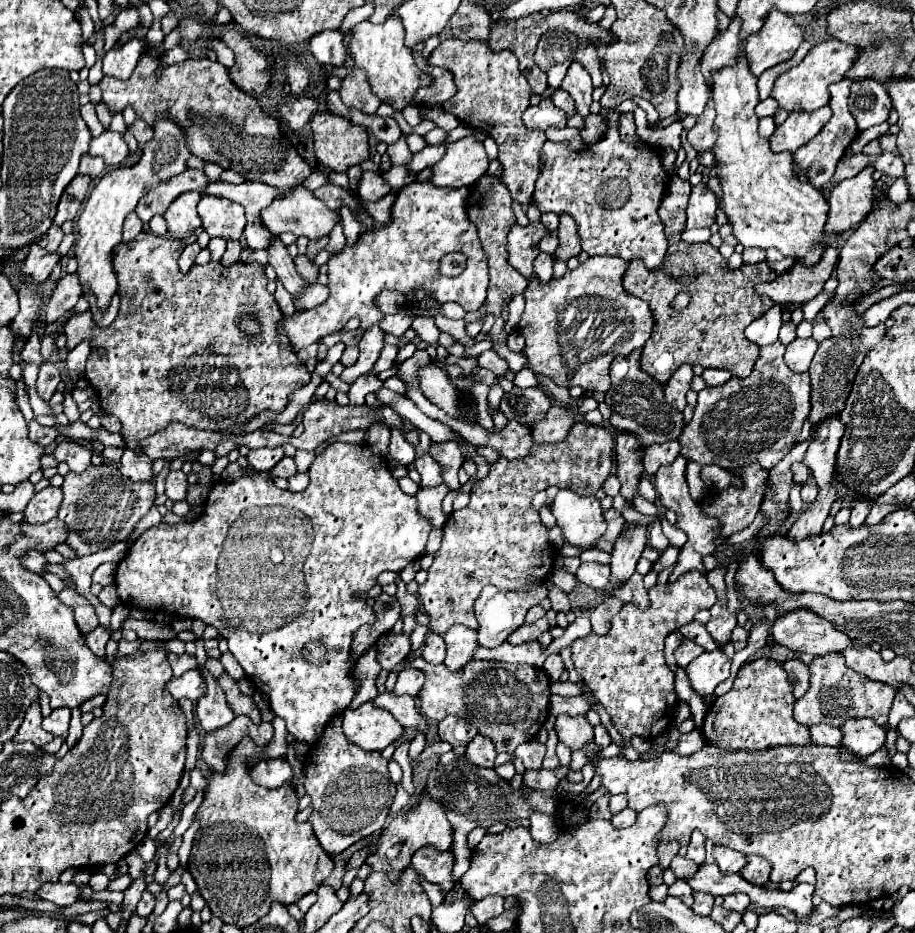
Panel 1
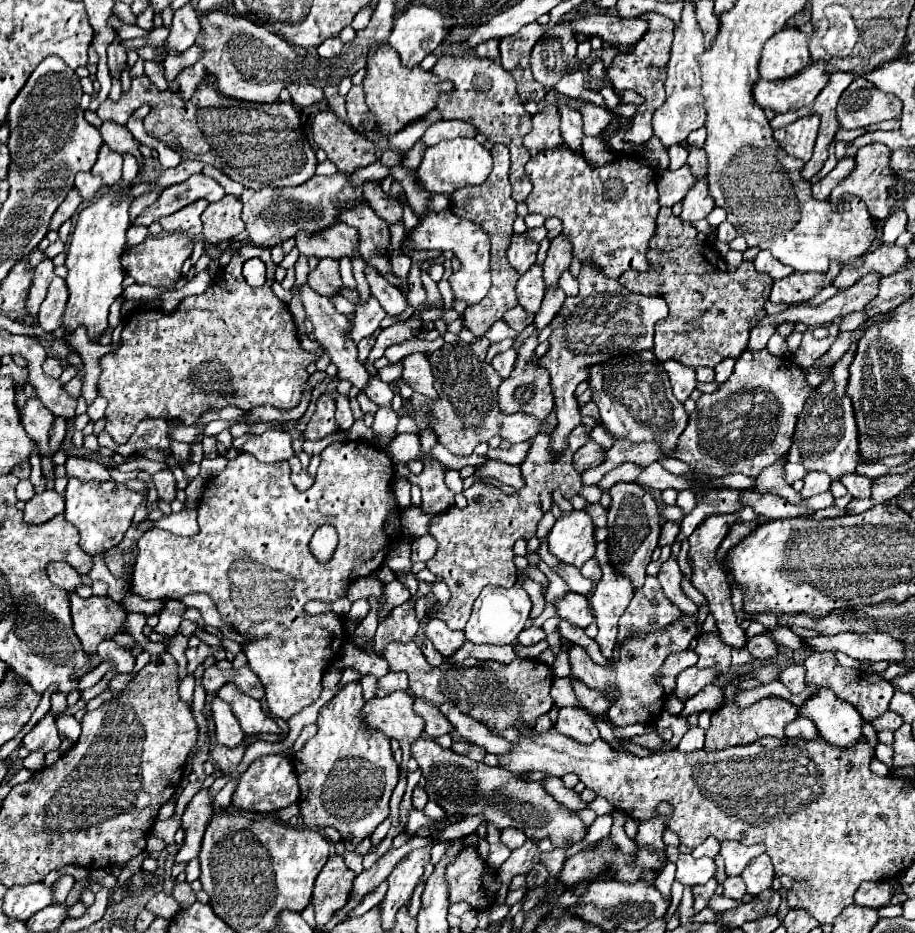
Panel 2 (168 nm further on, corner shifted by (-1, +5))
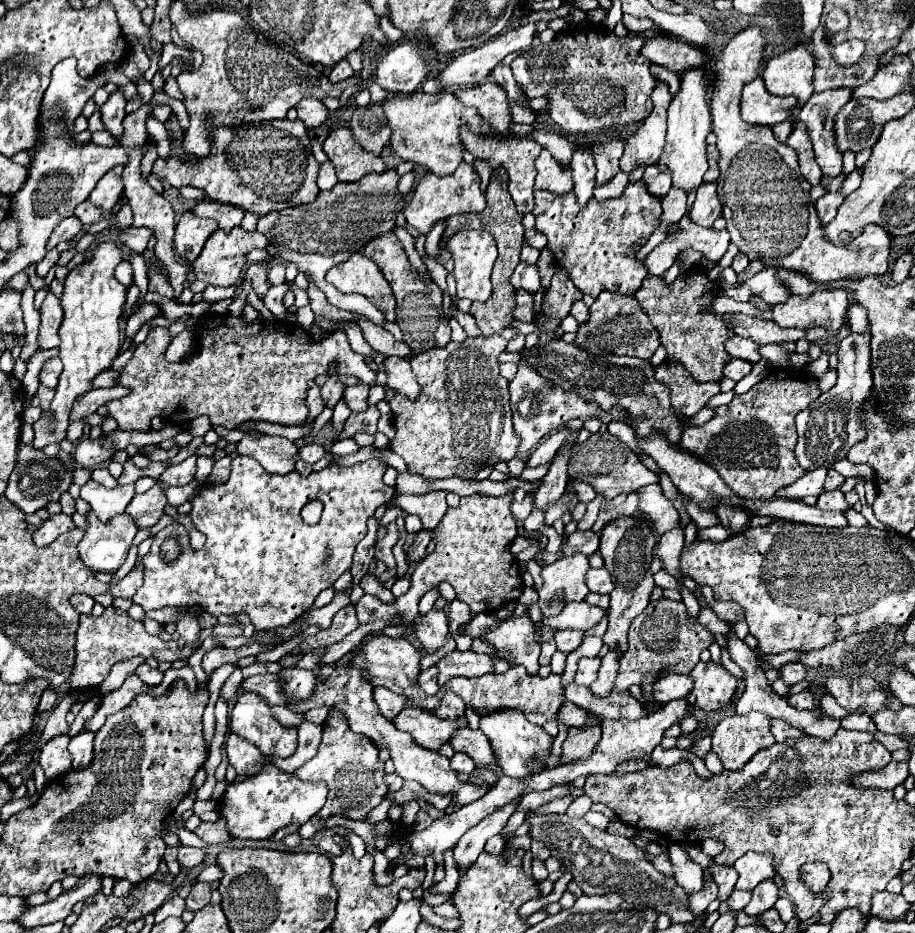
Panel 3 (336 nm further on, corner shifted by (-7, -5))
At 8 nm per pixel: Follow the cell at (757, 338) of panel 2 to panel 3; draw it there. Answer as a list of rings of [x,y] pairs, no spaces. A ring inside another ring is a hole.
[[[734,336],[734,338],[730,338],[730,340],[726,342],[726,346],[728,346],[728,354],[732,354],[734,358],[742,358],[742,360],[748,360],[748,362],[752,362],[752,364],[756,364],[756,362],[762,360],[762,356],[760,356],[760,352],[758,352],[760,344],[752,342],[750,338]]]

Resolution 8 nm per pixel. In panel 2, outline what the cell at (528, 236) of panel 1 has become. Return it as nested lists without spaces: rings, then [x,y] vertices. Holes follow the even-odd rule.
[[[522,234],[522,236],[512,236],[512,244],[510,244],[506,256],[508,256],[510,266],[518,274],[524,274],[536,262],[536,252],[538,252],[538,244],[534,244],[532,240],[528,240]]]

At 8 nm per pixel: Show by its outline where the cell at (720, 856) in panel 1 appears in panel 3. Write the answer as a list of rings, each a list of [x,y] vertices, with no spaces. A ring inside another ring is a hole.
[[[746,852],[734,862],[734,868],[738,872],[738,890],[754,890],[756,884],[760,884],[766,878],[772,878],[774,866],[772,866],[772,854],[758,854],[758,852]]]

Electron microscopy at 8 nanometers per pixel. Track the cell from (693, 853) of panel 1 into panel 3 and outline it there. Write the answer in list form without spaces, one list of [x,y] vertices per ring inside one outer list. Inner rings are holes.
[[[710,864],[706,866],[714,878],[714,882],[718,884],[720,892],[718,892],[718,900],[726,900],[730,896],[730,892],[734,890],[736,884],[736,870],[732,866],[720,866],[720,864]]]

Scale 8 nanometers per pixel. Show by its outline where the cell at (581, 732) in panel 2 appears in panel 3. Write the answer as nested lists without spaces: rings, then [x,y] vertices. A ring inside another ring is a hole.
[[[600,726],[590,728],[570,728],[568,738],[562,744],[564,762],[572,762],[578,758],[588,758],[600,742]]]

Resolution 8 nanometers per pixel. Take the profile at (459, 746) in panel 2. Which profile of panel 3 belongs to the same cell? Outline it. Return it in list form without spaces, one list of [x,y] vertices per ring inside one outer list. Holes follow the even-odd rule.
[[[454,754],[450,760],[450,766],[456,772],[466,772],[466,774],[470,774],[476,768],[476,764],[472,762],[472,758],[468,758],[468,754]]]

